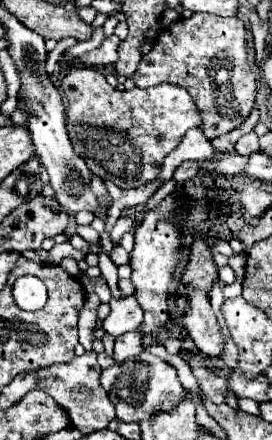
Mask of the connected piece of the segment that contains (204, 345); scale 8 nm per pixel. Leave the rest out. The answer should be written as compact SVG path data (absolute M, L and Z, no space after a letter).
M193 290L189 296L189 306L183 314L183 328L195 342L197 350L207 356L219 356L223 350L223 340L215 314L211 310L209 296L203 290Z

